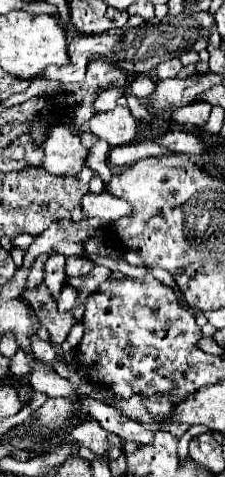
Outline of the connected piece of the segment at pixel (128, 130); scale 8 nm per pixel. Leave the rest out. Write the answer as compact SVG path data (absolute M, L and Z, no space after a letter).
M115 107L105 113L97 113L91 121L83 125L91 129L97 137L105 139L111 147L129 145L137 133L137 121L131 117L129 107Z

